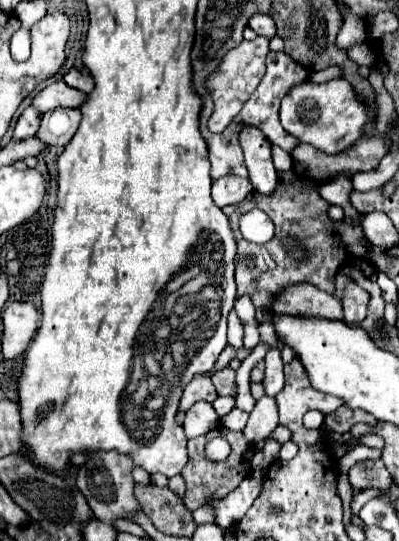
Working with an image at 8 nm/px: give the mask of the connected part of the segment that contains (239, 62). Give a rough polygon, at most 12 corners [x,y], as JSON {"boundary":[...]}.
{"boundary":[[269,39],[243,41],[207,81],[213,133],[225,131],[265,75]]}

